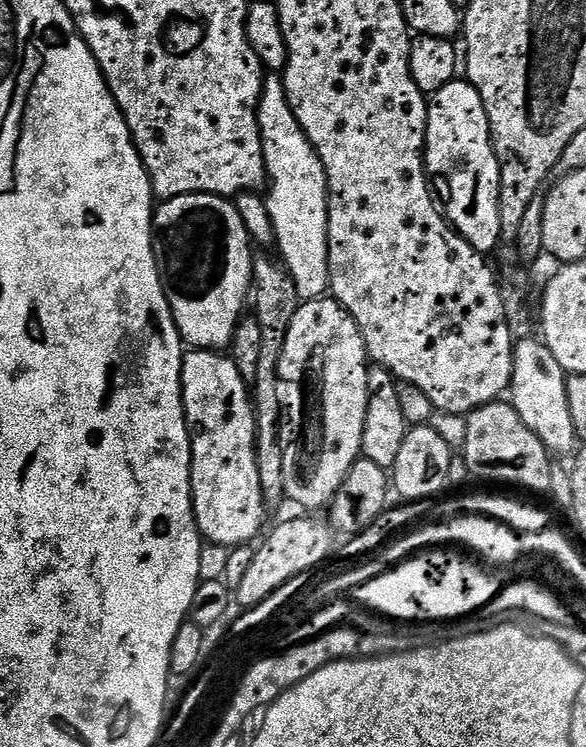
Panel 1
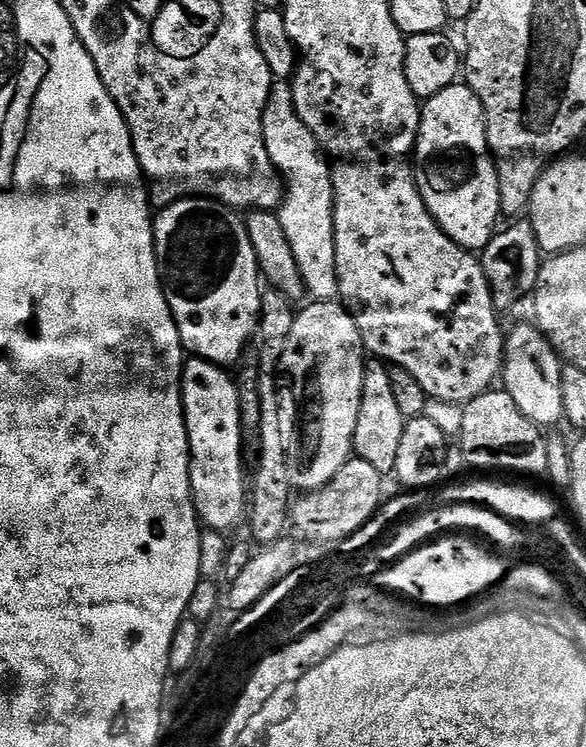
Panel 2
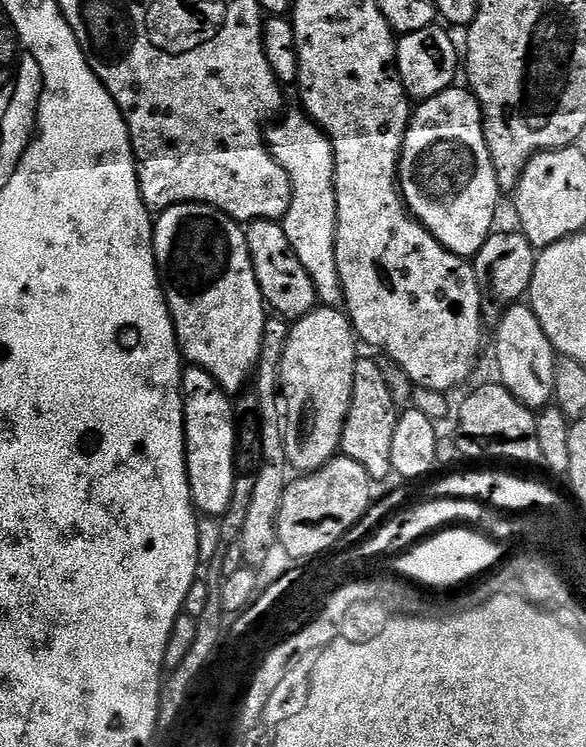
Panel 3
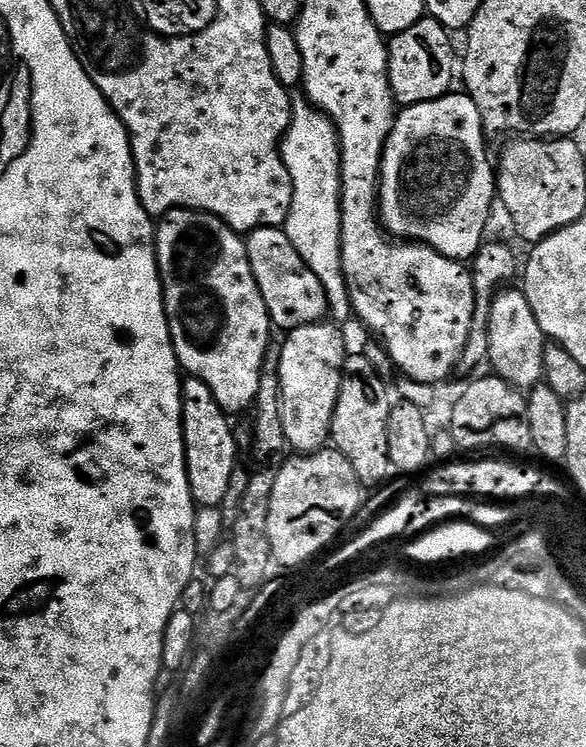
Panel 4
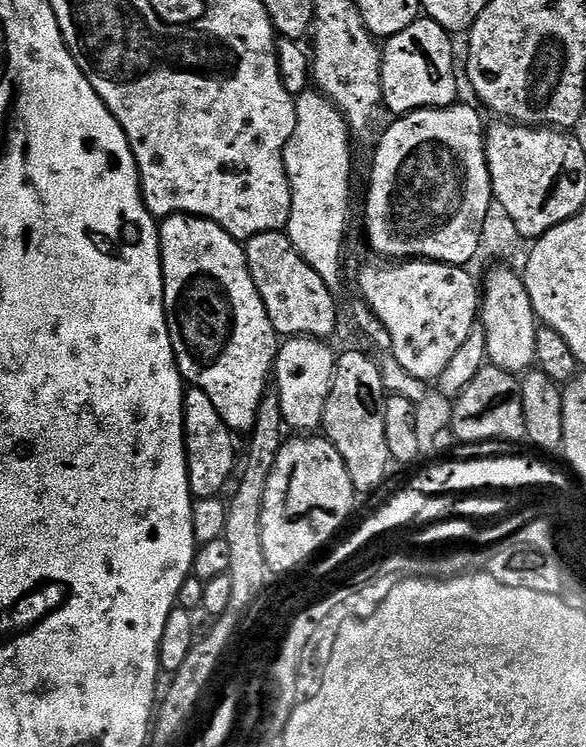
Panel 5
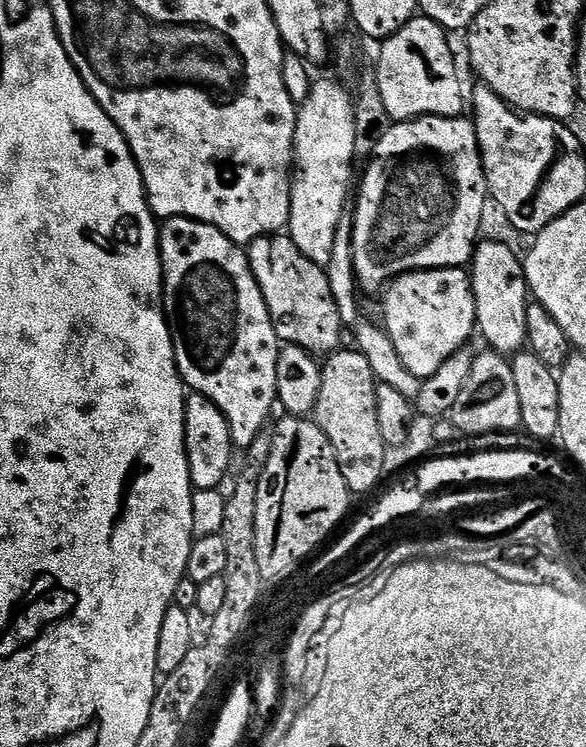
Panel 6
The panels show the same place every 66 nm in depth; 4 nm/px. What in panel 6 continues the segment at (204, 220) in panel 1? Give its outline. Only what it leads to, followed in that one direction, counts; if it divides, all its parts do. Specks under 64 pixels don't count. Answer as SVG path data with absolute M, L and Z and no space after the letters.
M176 216L172 220L163 221L160 228L160 261L164 267L164 315L168 318L168 329L172 335L172 345L176 355L176 368L180 372L180 378L193 393L210 398L218 410L226 418L230 426L230 438L232 447L236 450L243 450L254 442L265 431L264 423L268 420L268 415L272 412L272 407L277 407L278 401L276 391L278 390L278 358L282 342L272 325L270 310L266 310L266 298L262 298L262 290L252 273L252 267L248 261L247 251L241 245L235 244L222 230L218 230L209 224L203 224L197 220L191 220L185 216Z

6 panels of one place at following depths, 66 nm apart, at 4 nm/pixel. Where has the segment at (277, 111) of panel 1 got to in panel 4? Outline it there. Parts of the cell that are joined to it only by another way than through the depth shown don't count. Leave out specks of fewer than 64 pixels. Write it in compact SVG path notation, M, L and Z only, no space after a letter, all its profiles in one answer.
M303 94L292 96L292 125L280 141L280 153L292 179L292 205L288 220L282 225L284 233L294 242L294 250L302 254L302 262L318 274L318 282L322 282L322 290L326 290L331 319L344 326L348 319L353 319L354 313L340 253L340 135L332 119Z

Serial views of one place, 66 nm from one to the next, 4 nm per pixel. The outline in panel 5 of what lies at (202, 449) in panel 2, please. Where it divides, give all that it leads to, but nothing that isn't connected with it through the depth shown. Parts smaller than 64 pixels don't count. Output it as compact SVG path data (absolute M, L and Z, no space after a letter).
M189 387L184 393L184 450L188 453L188 484L193 497L220 496L232 476L236 452L232 449L234 433L214 410L214 402L200 388Z

